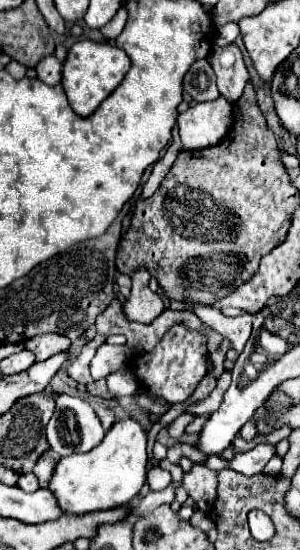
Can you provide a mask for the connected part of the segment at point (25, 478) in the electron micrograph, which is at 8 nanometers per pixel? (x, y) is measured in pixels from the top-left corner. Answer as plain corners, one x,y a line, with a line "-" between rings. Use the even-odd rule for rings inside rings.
33,472
23,474
23,476
19,478
17,486
19,486
21,490
25,490
25,492
35,492
35,490
39,490
39,482
37,482
37,478
35,478

